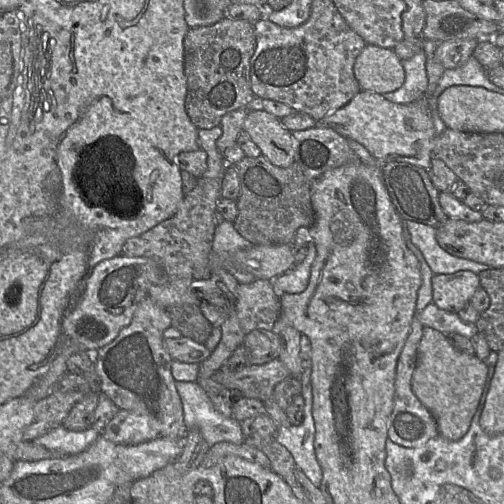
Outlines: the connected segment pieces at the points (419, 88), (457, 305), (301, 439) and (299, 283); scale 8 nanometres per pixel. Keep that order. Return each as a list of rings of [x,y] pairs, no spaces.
[[[426,42],[425,50],[408,60],[402,60],[405,70],[404,84],[393,92],[383,94],[387,100],[397,104],[406,104],[419,99],[426,93],[428,86],[427,56],[435,49],[436,44],[435,42]]]
[[[461,270],[453,274],[434,274],[433,302],[445,311],[458,314],[471,301],[480,286],[479,275],[469,270]]]
[[[310,360],[303,362],[303,372],[299,380],[301,381],[304,398],[304,417],[300,425],[291,425],[289,427],[279,427],[275,433],[275,439],[284,446],[292,455],[297,467],[305,474],[313,485],[319,487],[323,474],[318,463],[314,450],[315,425],[313,418],[313,400],[310,398]]]
[[[315,243],[308,244],[307,248],[308,253],[303,262],[301,262],[299,265],[296,265],[290,271],[270,280],[272,281],[272,287],[278,296],[284,293],[298,294],[307,288],[311,266],[317,256]]]

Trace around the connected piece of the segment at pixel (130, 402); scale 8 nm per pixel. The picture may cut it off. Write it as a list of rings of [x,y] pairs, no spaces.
[[[149,295],[138,305],[131,323],[121,329],[117,337],[104,347],[93,352],[96,372],[99,379],[99,393],[108,396],[121,410],[127,410],[147,418],[158,432],[158,437],[184,439],[187,427],[184,421],[183,407],[172,375],[172,358],[163,344],[163,333],[171,326],[168,309],[156,305]]]

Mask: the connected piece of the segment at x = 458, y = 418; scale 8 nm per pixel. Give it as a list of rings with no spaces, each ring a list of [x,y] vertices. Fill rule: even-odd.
[[[431,327],[423,328],[412,390],[435,418],[439,435],[450,441],[458,441],[466,435],[479,405],[488,370],[486,363],[476,355],[455,349],[442,332]]]

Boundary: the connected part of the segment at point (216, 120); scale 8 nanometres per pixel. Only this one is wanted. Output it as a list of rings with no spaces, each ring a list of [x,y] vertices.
[[[223,17],[211,25],[190,27],[183,45],[187,79],[185,109],[198,129],[219,125],[226,113],[246,107],[252,101],[255,94],[251,88],[250,59],[256,47],[253,23]]]

